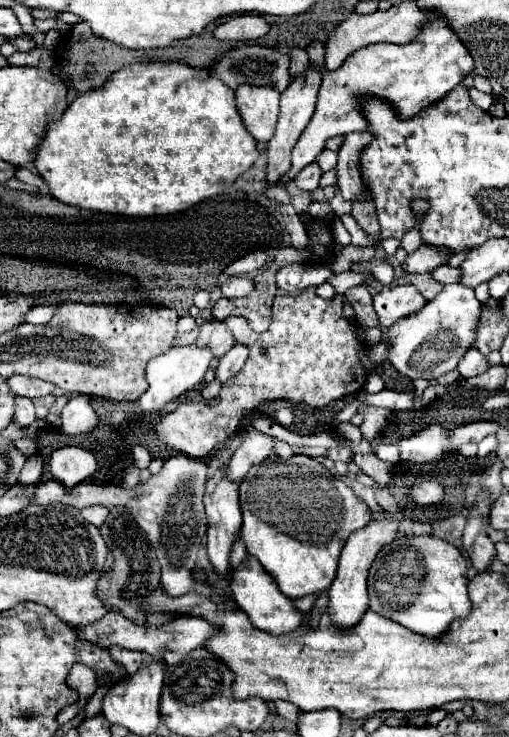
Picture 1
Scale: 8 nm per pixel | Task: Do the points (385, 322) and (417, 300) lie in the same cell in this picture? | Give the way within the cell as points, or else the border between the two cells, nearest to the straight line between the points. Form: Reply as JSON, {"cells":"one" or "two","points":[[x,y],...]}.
{"cells":"one","points":[[400,309]]}

